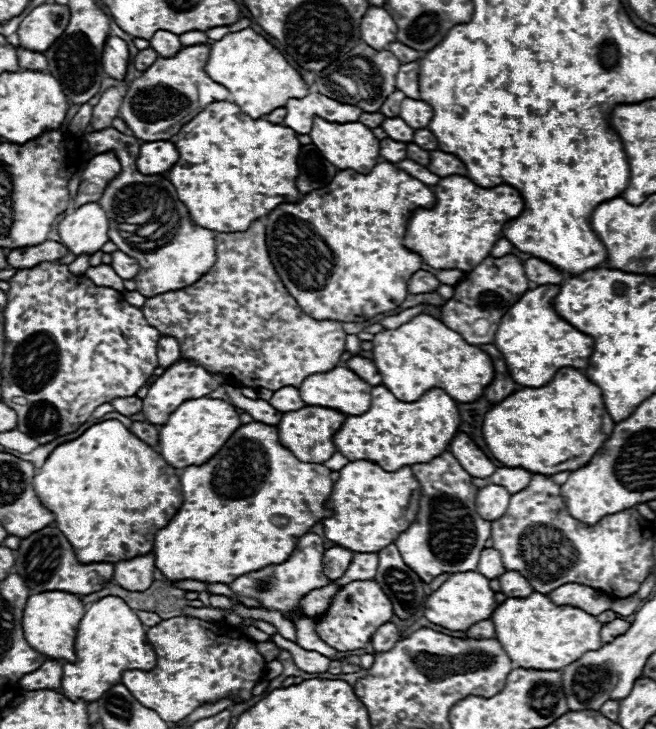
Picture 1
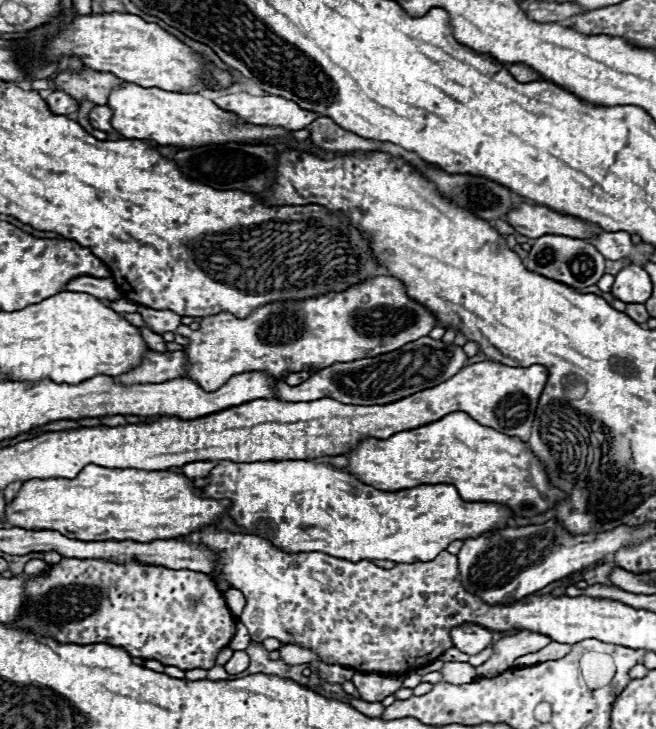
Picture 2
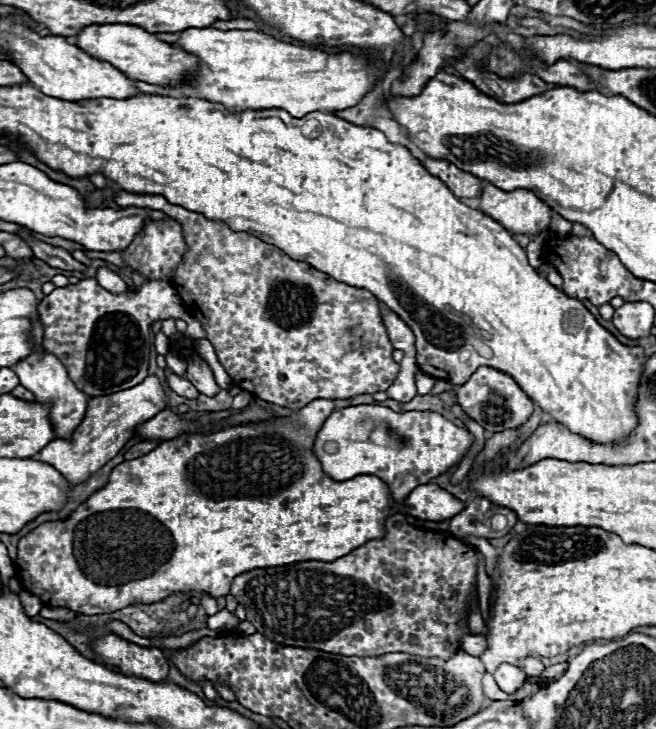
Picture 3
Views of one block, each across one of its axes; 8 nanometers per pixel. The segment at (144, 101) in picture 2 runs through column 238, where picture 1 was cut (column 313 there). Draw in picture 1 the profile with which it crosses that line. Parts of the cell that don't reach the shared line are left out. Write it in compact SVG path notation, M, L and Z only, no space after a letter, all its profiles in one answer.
M314 118L314 126L310 130L310 138L312 142L318 146L318 150L322 152L322 156L336 164L336 168L340 170L356 170L360 174L368 174L380 160L380 140L372 134L372 130L360 122L346 122L346 124L336 124L336 122L328 122L322 118Z

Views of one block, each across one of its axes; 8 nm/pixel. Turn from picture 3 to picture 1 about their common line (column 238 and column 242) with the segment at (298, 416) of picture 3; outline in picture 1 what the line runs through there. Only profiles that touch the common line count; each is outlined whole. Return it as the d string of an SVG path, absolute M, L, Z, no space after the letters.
M250 422L250 424L242 424L230 438L228 442L202 466L188 466L182 470L182 476L180 476L180 486L182 486L182 496L184 496L184 504L180 506L180 512L170 520L168 526L160 528L160 532L156 532L156 538L154 538L154 556L156 556L156 568L168 578L168 580L186 580L186 578L192 578L192 580L198 580L198 582L222 582L222 584L230 584L234 582L238 576L242 574L248 574L250 572L250 562L278 562L278 556L280 552L288 552L288 558L290 554L294 552L294 546L298 542L300 536L308 534L308 530L320 522L322 518L326 516L332 516L332 512L326 508L326 502L332 494L332 478L330 478L332 470L328 470L324 464L304 464L300 460L296 460L296 456L292 456L292 452L288 452L288 448L284 448L280 444L280 438L278 438L278 428L276 426L270 426L270 424L264 424L264 422Z

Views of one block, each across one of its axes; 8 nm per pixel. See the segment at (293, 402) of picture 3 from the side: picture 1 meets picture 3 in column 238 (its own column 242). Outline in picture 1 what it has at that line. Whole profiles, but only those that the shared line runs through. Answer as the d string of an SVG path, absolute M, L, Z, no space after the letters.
M254 222L244 232L220 232L216 234L218 258L214 266L196 284L182 288L180 292L166 292L164 296L148 298L140 308L148 324L152 324L162 336L174 336L180 344L180 356L194 360L208 372L222 374L226 380L246 388L280 390L284 386L300 386L308 376L328 372L340 364L344 352L346 332L336 320L310 318L284 288L276 274L266 246L266 228L262 222Z

